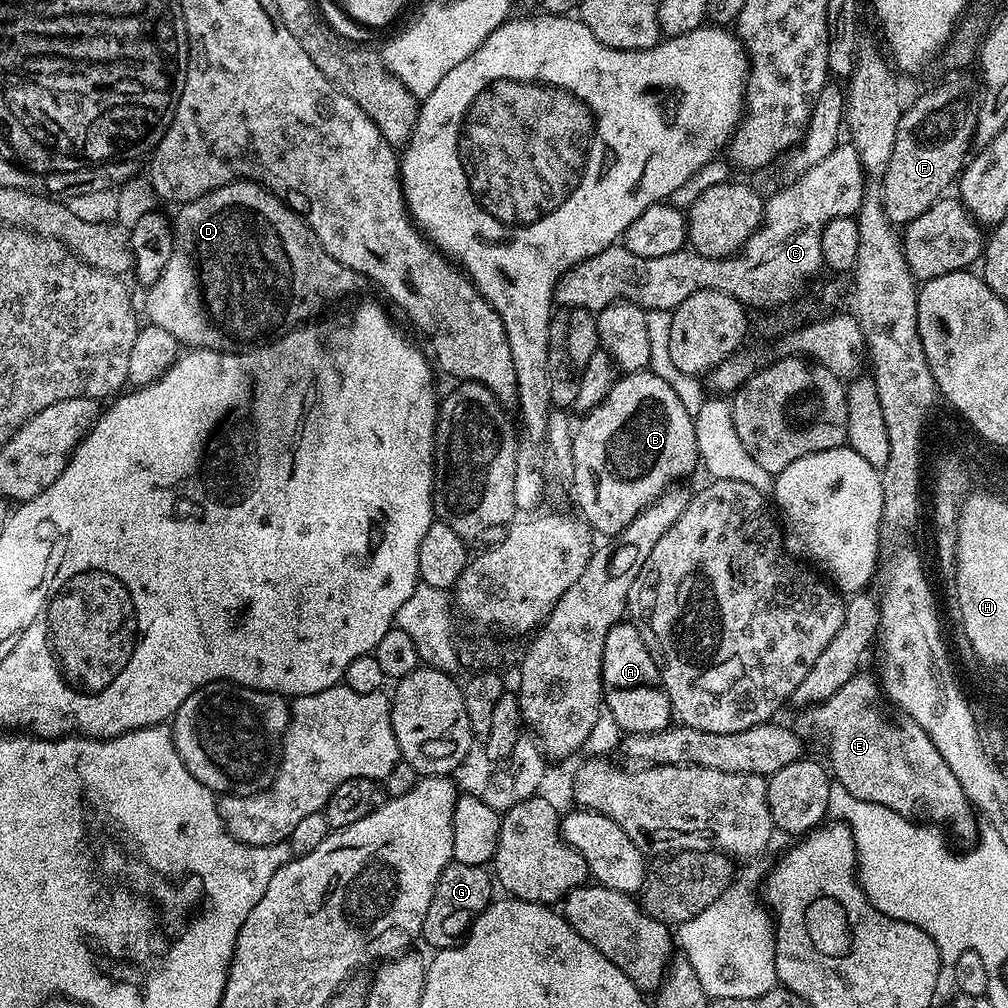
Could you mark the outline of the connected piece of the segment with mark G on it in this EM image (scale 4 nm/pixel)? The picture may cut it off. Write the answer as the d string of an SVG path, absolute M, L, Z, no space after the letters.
M455 862L447 864L438 878L434 898L430 898L430 910L426 910L426 918L422 922L422 940L432 950L456 947L472 929L472 923L492 903L492 884L494 888L494 880L487 867L466 866Z

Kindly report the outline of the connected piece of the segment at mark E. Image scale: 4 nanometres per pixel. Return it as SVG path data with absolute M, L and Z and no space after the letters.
M864 675L853 676L852 680L846 682L846 686L842 686L842 690L834 693L829 700L821 700L819 704L811 705L807 710L801 711L804 713L800 716L799 731L804 733L811 728L824 728L825 734L828 735L827 763L830 765L831 775L835 783L850 790L854 798L886 806L899 816L904 816L913 822L931 822L936 826L952 824L953 830L962 839L971 841L978 828L977 817L958 778L954 778L954 770L946 766L934 742L930 742L930 738L913 720L905 719L904 724L895 724L894 721L888 720L887 714L880 709L880 704L876 701L882 696L881 685L873 677L872 681L870 677Z

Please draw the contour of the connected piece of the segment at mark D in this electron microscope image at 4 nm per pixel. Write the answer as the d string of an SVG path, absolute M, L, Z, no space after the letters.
M238 180L196 200L189 200L179 205L180 213L174 216L174 227L172 230L172 249L170 250L170 262L166 262L166 270L147 289L148 297L144 300L144 312L147 323L154 326L162 326L162 330L174 334L176 341L181 346L193 348L209 348L215 352L231 352L243 349L245 346L255 345L289 326L300 326L311 318L315 312L320 312L324 304L336 300L339 296L348 296L356 288L357 273L349 270L342 262L338 262L320 244L319 238L312 233L312 229L301 217L297 216L279 196L272 195L263 184L251 180Z

